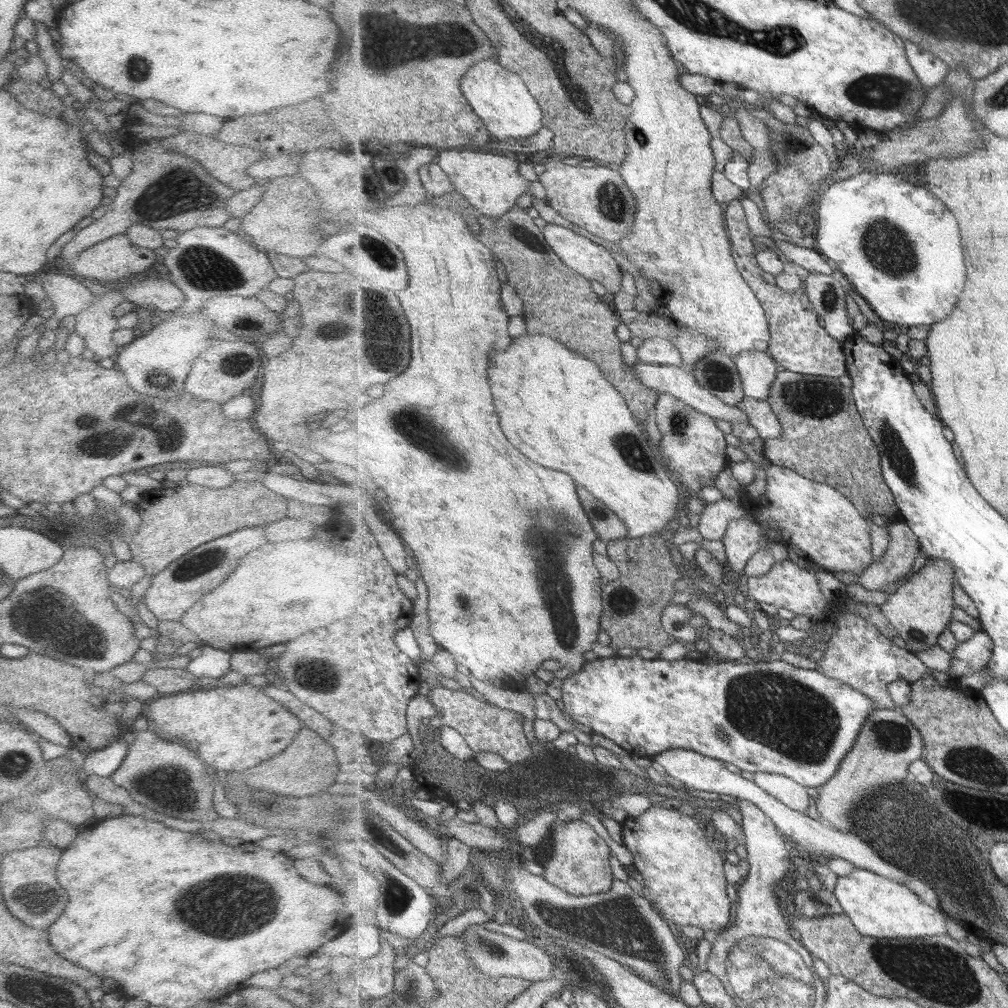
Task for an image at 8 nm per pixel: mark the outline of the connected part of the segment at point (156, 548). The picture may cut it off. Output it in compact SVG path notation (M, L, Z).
M259 480L257 481L233 481L229 486L221 490L211 490L211 488L202 487L193 483L183 487L151 489L144 491L140 501L134 505L141 516L141 526L133 540L129 542L131 560L142 566L142 570L147 575L157 575L164 570L167 564L184 555L185 552L193 550L197 544L209 542L217 536L225 536L233 530L249 528L249 526L259 526L259 524L269 524L285 516L285 500L277 496L271 490L267 490Z

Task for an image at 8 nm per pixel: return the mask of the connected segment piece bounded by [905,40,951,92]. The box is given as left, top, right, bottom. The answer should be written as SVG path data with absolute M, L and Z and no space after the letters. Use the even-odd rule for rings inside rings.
M905 40L905 48L925 91L929 92L941 85L947 79L947 75L951 74L951 68L944 60L920 44Z

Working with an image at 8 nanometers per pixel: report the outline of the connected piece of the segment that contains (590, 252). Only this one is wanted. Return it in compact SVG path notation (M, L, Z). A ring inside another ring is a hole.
M547 224L542 228L543 235L546 237L552 249L563 259L563 263L569 268L577 271L579 274L585 276L589 280L596 280L608 293L619 293L621 291L621 284L623 284L623 271L621 265L617 263L617 259L611 256L610 249L605 248L595 242L591 242L585 236L579 236L577 232L573 232L569 228L559 226L557 224Z

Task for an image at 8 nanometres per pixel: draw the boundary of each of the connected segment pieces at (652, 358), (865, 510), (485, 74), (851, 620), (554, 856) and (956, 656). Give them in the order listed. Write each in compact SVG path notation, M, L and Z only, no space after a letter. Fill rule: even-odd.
M651 337L637 347L637 358L650 365L684 367L682 352L669 339Z
M780 370L768 401L784 429L781 439L765 441L763 456L771 464L833 486L852 501L865 520L875 516L889 524L901 519L896 497L882 472L880 449L865 426L852 386L843 386L833 377Z
M485 58L478 62L463 76L461 82L464 96L467 96L467 101L472 104L473 110L482 118L493 139L498 142L508 142L515 140L527 140L529 136L535 136L541 128L543 128L544 112L536 98L532 96L525 81L512 69L503 68L501 63L495 62L497 58Z
M790 560L775 563L766 576L749 577L743 582L745 594L757 603L765 602L776 608L786 608L795 614L811 614L818 625L826 625L830 631L830 639L823 658L817 661L815 669L869 696L869 699L875 701L875 708L894 710L897 707L889 694L889 684L903 679L908 685L927 674L936 675L916 653L896 646L891 637L885 636L871 620L849 612L846 596L837 601L825 596L820 591L816 574L800 568L798 563Z
M581 819L567 821L557 825L552 833L553 847L547 853L540 854L538 850L529 850L532 857L543 869L543 876L554 886L558 886L573 896L584 897L607 892L613 888L613 872L609 864L611 848L607 842L593 830L591 824Z
M978 630L971 640L960 643L953 652L950 678L960 680L965 676L979 673L989 664L993 656L993 640L987 632Z

